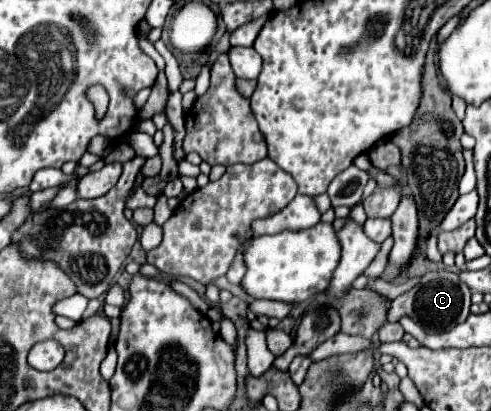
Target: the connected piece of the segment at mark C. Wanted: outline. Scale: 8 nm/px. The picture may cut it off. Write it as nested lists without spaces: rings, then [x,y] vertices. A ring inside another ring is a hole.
[[[433,270],[433,272],[427,272],[413,290],[409,290],[407,294],[391,302],[387,318],[395,322],[401,316],[411,316],[425,330],[443,332],[443,330],[451,330],[453,326],[461,324],[471,314],[469,306],[471,306],[471,292],[465,284],[459,282],[459,276],[449,270]]]

